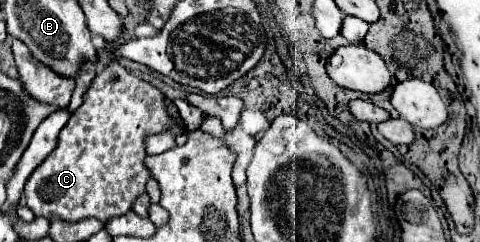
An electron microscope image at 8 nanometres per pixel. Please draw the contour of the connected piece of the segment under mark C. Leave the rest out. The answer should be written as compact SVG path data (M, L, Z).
M111 62L93 80L93 86L85 94L83 106L79 106L71 114L71 120L59 134L57 148L29 176L25 184L27 208L35 216L43 216L47 220L59 218L65 222L79 222L85 218L97 218L103 224L113 216L123 216L125 212L129 212L135 198L139 194L145 194L145 182L151 178L149 170L143 164L143 160L147 158L143 144L145 136L163 130L171 130L173 134L181 132L181 128L175 126L173 120L169 118L163 100L165 96L157 88L131 76L119 62Z

